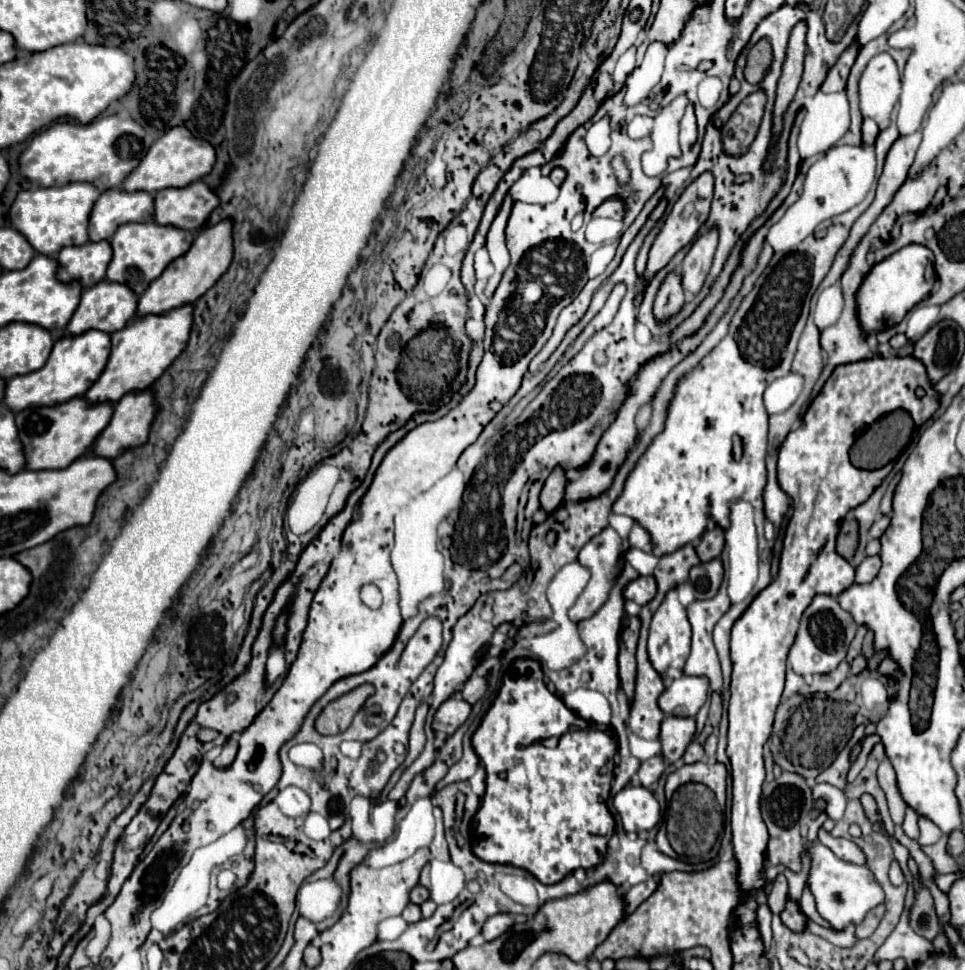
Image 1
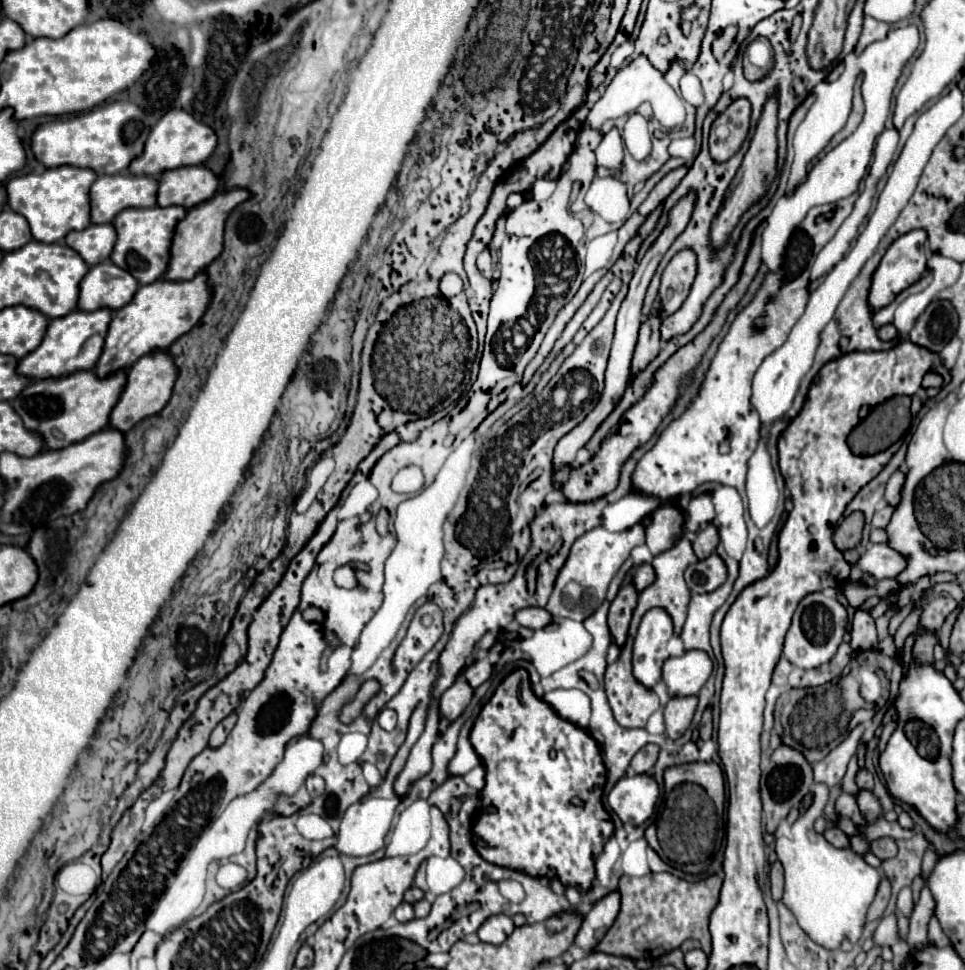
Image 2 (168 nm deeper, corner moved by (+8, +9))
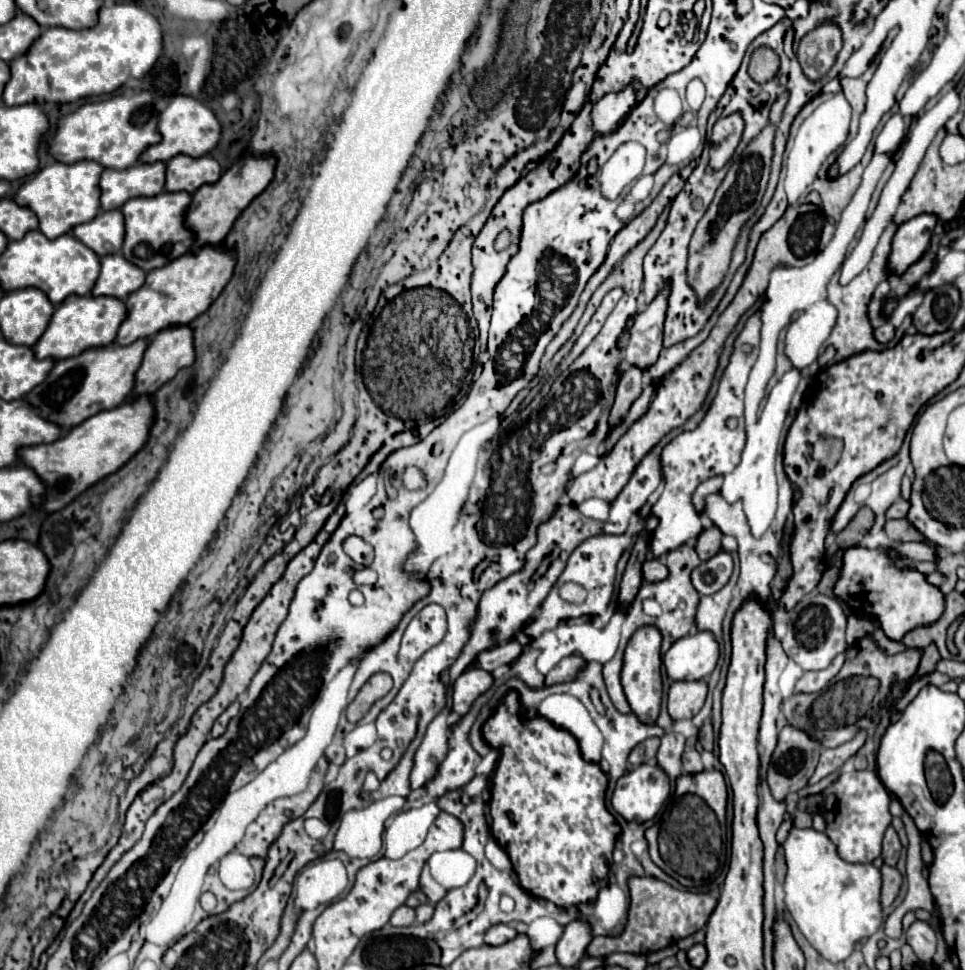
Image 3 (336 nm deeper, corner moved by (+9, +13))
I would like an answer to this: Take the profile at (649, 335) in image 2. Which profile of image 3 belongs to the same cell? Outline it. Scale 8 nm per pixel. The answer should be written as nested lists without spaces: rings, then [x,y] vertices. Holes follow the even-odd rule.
[[[628,366],[624,370],[624,374],[620,376],[620,382],[618,382],[618,388],[616,388],[616,400],[612,406],[612,420],[620,420],[628,412],[632,402],[640,396],[642,376],[644,376],[644,370],[638,366]]]

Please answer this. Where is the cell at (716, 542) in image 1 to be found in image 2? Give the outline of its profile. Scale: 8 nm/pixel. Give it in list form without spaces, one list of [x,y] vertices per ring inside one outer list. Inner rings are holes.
[[[709,524],[705,530],[701,530],[701,532],[697,534],[697,538],[695,538],[695,542],[693,542],[695,556],[697,556],[699,560],[707,558],[711,552],[715,552],[717,544],[719,544],[719,532],[717,532],[717,528],[715,528],[713,524]]]

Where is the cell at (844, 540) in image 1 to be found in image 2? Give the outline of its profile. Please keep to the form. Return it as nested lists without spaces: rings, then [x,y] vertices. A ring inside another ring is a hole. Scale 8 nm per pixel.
[[[853,512],[847,518],[843,518],[843,522],[837,526],[835,530],[835,546],[843,552],[849,548],[855,548],[861,542],[863,536],[863,526],[865,526],[865,516],[863,512]]]

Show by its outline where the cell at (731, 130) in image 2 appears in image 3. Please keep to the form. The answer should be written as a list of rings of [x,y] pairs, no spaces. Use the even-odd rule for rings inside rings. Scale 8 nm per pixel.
[[[732,112],[730,116],[722,116],[716,120],[712,128],[712,148],[710,148],[710,166],[720,170],[730,156],[734,154],[744,132],[744,120],[740,112]]]

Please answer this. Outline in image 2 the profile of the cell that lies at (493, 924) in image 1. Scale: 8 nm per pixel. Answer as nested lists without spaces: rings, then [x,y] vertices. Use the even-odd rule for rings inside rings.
[[[497,914],[497,916],[491,916],[477,932],[477,936],[487,942],[487,944],[501,944],[505,942],[505,938],[511,936],[511,932],[515,930],[513,926],[513,920],[505,914]]]

